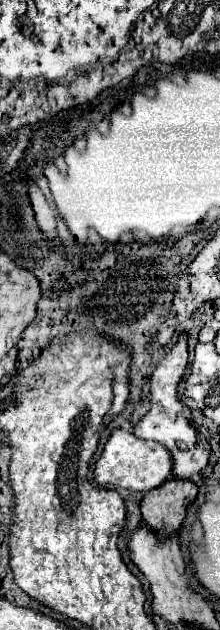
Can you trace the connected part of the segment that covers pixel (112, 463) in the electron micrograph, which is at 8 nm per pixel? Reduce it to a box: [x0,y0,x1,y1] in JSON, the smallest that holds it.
[94,428,172,492]

